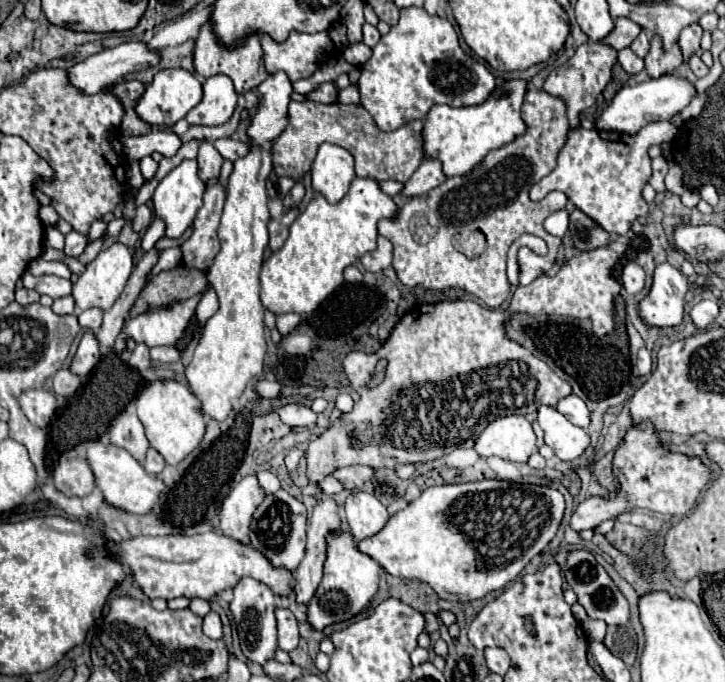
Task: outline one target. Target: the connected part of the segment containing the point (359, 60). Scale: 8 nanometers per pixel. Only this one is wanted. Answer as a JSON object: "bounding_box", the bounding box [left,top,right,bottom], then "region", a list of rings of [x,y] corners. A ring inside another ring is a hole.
{"bounding_box":[345,43,371,67],"region":[[[355,43],[355,45],[349,45],[345,49],[347,63],[351,63],[355,67],[361,67],[369,57],[371,57],[371,49],[365,43]]]}

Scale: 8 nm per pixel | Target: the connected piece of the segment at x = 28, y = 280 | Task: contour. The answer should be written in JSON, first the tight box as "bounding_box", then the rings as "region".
{"bounding_box":[23,271,71,299],"region":[[[29,271],[23,275],[23,285],[27,289],[35,289],[39,291],[41,295],[49,295],[53,299],[57,297],[65,297],[65,295],[71,295],[71,281],[69,279],[63,279],[63,277],[57,277],[57,275],[31,275]]]}

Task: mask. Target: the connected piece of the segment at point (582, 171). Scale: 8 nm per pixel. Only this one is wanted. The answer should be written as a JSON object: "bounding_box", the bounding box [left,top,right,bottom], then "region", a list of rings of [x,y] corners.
{"bounding_box":[529,121,677,235],"region":[[[659,121],[659,123],[649,123],[645,125],[637,135],[627,135],[627,133],[611,133],[611,131],[599,131],[599,129],[571,129],[567,135],[567,141],[563,149],[557,155],[557,165],[555,169],[545,175],[539,183],[535,183],[529,191],[531,201],[541,201],[547,193],[551,191],[563,191],[569,201],[581,209],[587,217],[591,217],[595,223],[599,223],[609,235],[627,235],[635,219],[645,217],[649,207],[641,197],[643,187],[651,179],[651,157],[649,157],[649,147],[653,143],[665,143],[673,141],[677,135],[677,129],[669,121]]]}

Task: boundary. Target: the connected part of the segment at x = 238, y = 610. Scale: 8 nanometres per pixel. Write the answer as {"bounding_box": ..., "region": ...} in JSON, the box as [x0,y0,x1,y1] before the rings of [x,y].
{"bounding_box":[231,577,277,665],"region":[[[243,577],[235,587],[233,587],[233,601],[231,601],[231,613],[237,625],[241,649],[245,657],[253,663],[263,665],[267,659],[273,657],[277,649],[277,625],[275,625],[275,595],[273,591],[251,577]]]}

